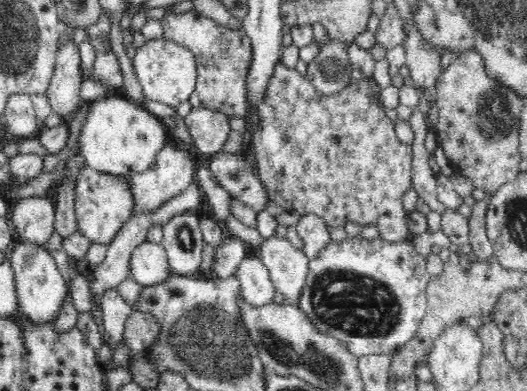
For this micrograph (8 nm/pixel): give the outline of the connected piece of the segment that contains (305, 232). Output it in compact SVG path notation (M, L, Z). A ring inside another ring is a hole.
M307 214L297 222L295 230L303 240L302 251L308 259L314 259L320 250L333 242L327 228L328 225L315 214Z

